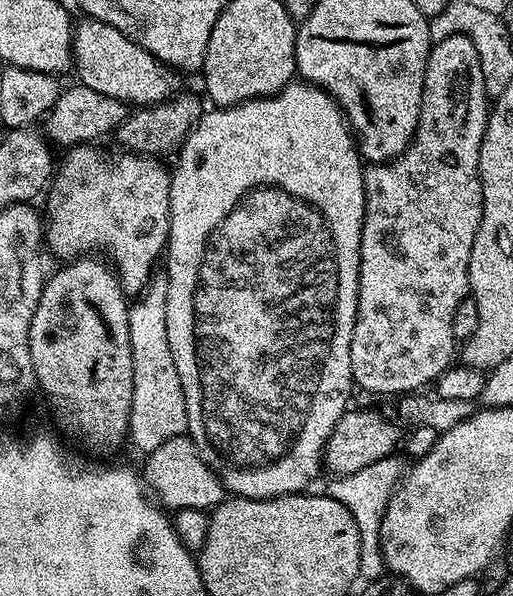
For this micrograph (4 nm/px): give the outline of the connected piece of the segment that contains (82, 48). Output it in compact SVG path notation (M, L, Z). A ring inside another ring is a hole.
M80 18L72 30L72 64L75 79L98 94L123 100L128 106L161 104L177 95L181 77L173 69L155 60L142 46L138 46L126 34L114 30L101 20ZM177 87L177 88L176 88ZM136 104L136 105L133 105Z

